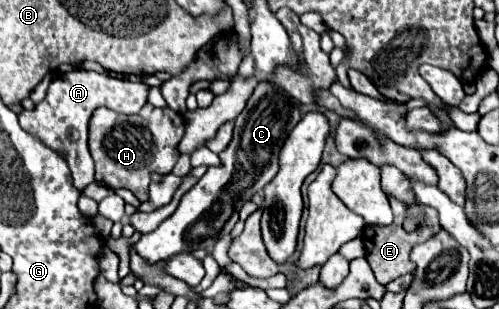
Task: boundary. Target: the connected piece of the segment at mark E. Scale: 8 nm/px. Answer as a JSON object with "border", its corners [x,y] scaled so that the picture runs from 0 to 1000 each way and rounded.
{"border":[[[782,641],[782,660],[786,660],[786,680],[790,680],[790,718],[782,731],[733,731],[729,757],[725,757],[725,777],[729,777],[729,796],[733,796],[733,841],[745,861],[745,880],[749,880],[749,893],[754,893],[754,906],[762,919],[778,919],[778,913],[794,906],[798,893],[830,880],[834,861],[822,848],[826,796],[842,790],[842,783],[854,783],[858,770],[866,770],[870,751],[878,751],[886,738],[874,680],[866,680],[858,667],[854,673],[854,718],[842,738],[834,738],[830,751],[814,751],[806,738],[806,718],[810,718],[810,660],[794,654],[790,641]]]}

